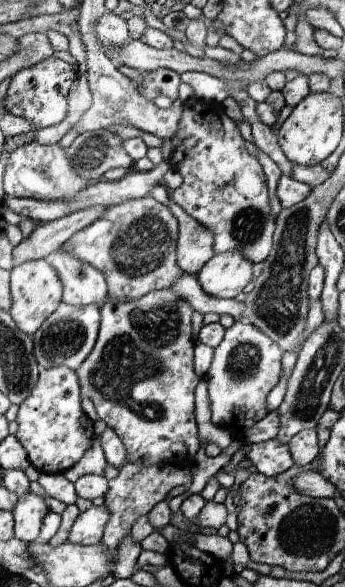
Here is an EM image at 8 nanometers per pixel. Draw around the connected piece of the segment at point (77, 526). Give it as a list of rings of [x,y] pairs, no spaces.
[[[93,505],[77,516],[68,534],[68,541],[78,545],[99,544],[105,536],[107,522],[110,522],[107,507]]]

